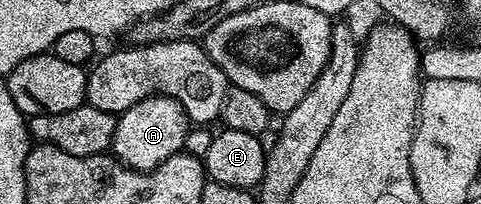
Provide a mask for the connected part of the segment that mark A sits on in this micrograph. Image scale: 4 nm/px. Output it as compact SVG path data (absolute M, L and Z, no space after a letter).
M151 96L119 113L110 149L111 155L129 168L149 172L183 149L189 127L186 110L177 100L169 96Z

